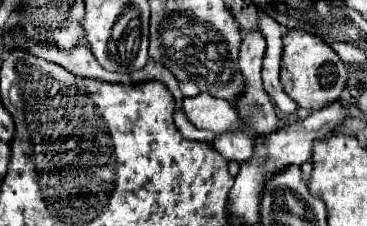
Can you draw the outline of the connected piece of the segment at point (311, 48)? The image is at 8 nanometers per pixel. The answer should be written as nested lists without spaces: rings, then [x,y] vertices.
[[[298,29],[288,31],[282,37],[282,41],[284,41],[284,53],[282,53],[280,81],[282,81],[282,87],[288,93],[288,97],[294,99],[298,103],[298,107],[312,109],[312,111],[322,109],[322,107],[330,105],[332,101],[336,101],[340,97],[342,89],[346,87],[348,69],[340,61],[340,57],[334,53],[334,49],[330,49],[330,45],[326,45],[320,37],[314,37],[306,31],[298,31]]]

